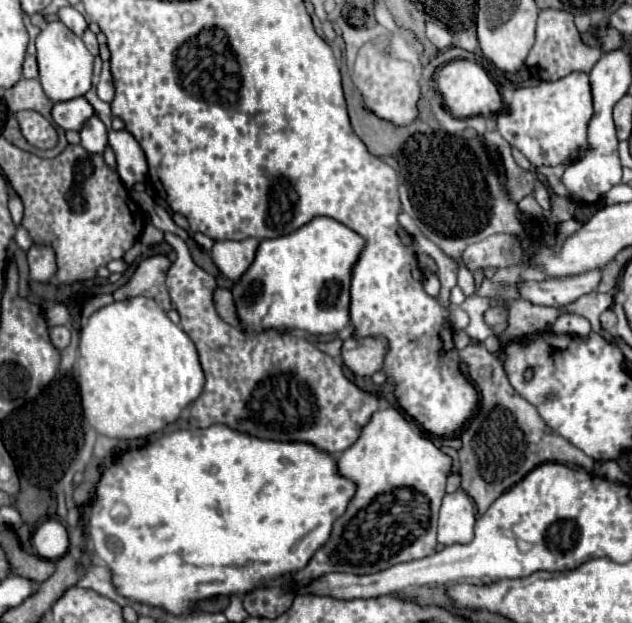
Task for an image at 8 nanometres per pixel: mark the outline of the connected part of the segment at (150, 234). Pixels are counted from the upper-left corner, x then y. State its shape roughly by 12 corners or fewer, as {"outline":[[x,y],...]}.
{"outline":[[146,225],[140,241],[144,245],[158,245],[164,233],[154,225]]}

